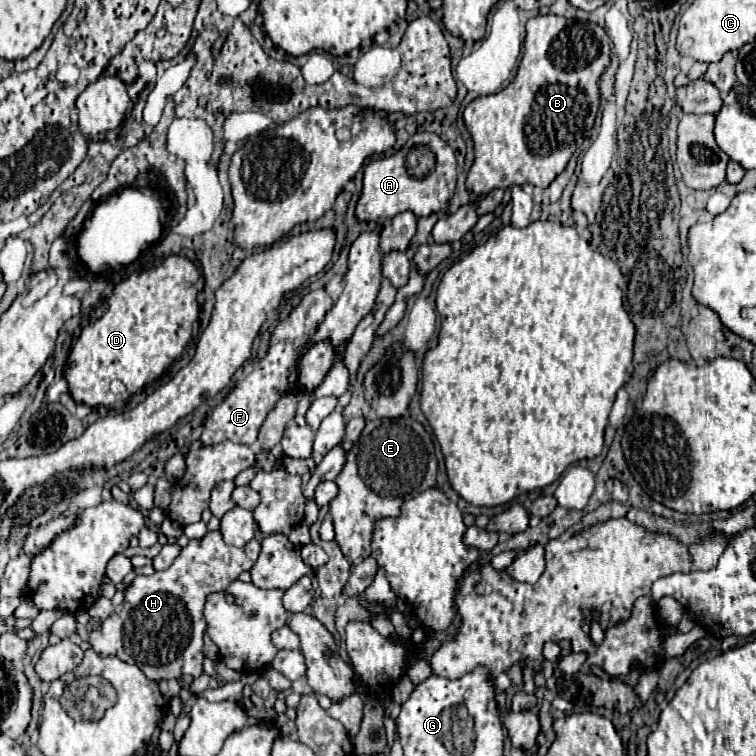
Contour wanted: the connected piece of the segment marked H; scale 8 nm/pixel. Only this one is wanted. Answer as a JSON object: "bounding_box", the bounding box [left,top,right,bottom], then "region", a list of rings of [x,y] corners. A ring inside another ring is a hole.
{"bounding_box":[90,531,260,681],"region":[[[210,531],[200,541],[190,541],[180,557],[172,563],[166,571],[156,571],[150,577],[138,575],[130,587],[126,587],[126,599],[122,605],[116,607],[114,615],[108,617],[100,629],[94,629],[90,633],[90,647],[100,657],[118,657],[124,663],[136,665],[148,679],[152,681],[164,681],[164,679],[180,679],[182,675],[200,677],[202,675],[202,661],[204,661],[204,633],[206,633],[206,619],[204,619],[204,605],[206,597],[212,593],[226,591],[232,581],[238,579],[242,571],[250,571],[258,559],[260,543],[252,539],[246,543],[246,547],[232,547],[226,545],[220,531]]]}

